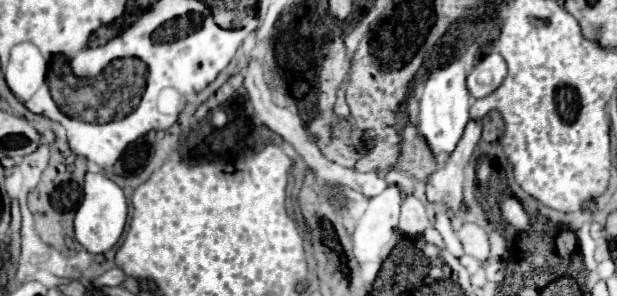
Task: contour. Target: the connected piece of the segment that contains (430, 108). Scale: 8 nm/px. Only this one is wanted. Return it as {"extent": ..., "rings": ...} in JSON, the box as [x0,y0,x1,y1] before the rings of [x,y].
{"extent":[420,59,470,155],"rings":[[[460,59],[448,63],[446,67],[434,69],[428,75],[428,81],[424,85],[424,93],[420,99],[420,133],[426,137],[430,149],[434,155],[446,153],[450,155],[460,141],[466,123],[470,121],[468,115],[470,109],[470,93],[466,89],[466,69]]]}

